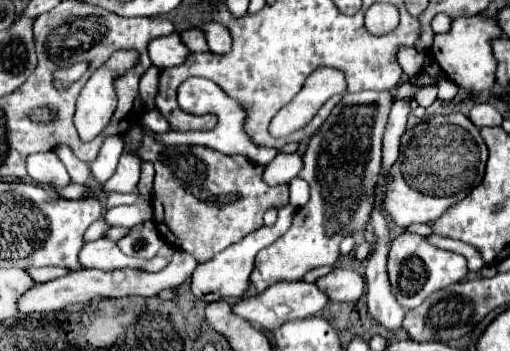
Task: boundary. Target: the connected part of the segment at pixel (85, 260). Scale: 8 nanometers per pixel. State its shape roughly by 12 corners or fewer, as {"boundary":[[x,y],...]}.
{"boundary":[[97,239],[79,251],[89,269],[161,271],[165,257],[139,261],[115,241]]}

